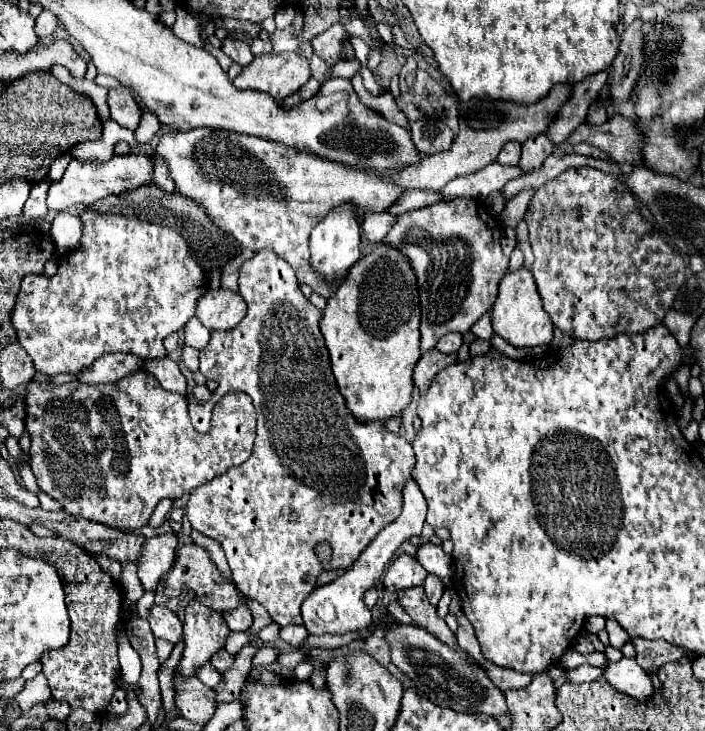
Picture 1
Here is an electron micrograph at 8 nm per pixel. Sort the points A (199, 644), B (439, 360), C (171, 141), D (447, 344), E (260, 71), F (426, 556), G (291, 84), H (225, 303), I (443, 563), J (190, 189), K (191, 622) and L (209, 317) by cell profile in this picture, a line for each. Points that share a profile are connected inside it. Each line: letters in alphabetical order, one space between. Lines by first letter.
A K
B
C J
D
E G
F I
H L

